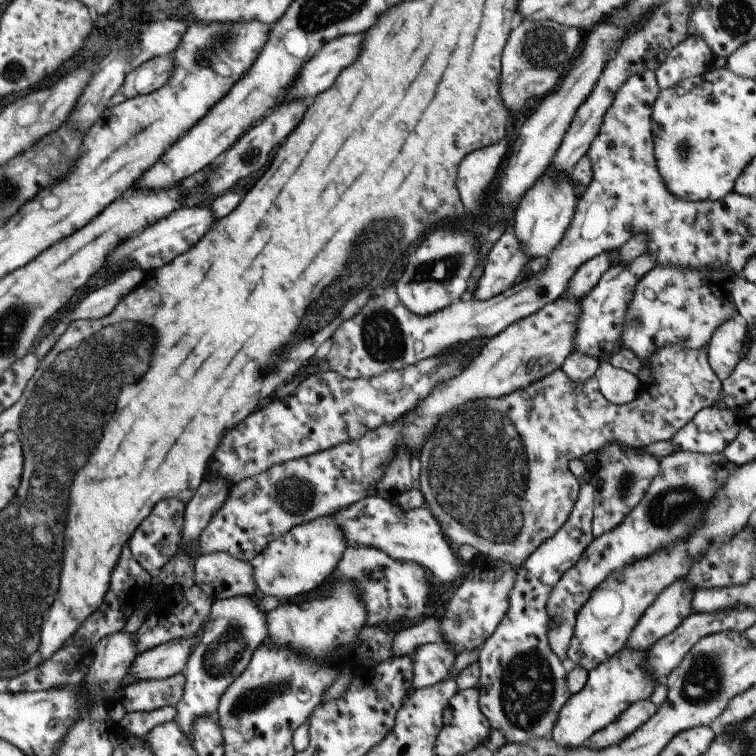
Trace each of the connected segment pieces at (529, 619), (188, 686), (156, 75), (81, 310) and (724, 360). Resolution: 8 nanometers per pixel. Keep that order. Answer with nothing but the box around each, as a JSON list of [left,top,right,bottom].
[[475,483,594,743],[173,595,268,738],[119,54,172,98],[71,269,143,319],[705,314,745,381]]

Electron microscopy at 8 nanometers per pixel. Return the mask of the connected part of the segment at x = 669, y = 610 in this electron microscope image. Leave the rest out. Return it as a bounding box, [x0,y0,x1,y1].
[625,578,693,652]

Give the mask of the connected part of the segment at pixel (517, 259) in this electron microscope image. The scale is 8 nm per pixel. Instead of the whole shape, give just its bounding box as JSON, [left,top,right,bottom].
[471,232,530,300]

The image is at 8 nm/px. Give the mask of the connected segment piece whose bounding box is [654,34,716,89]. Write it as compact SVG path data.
M698 34L689 35L666 52L663 62L654 70L656 83L660 89L677 85L682 78L711 68L715 57Z

